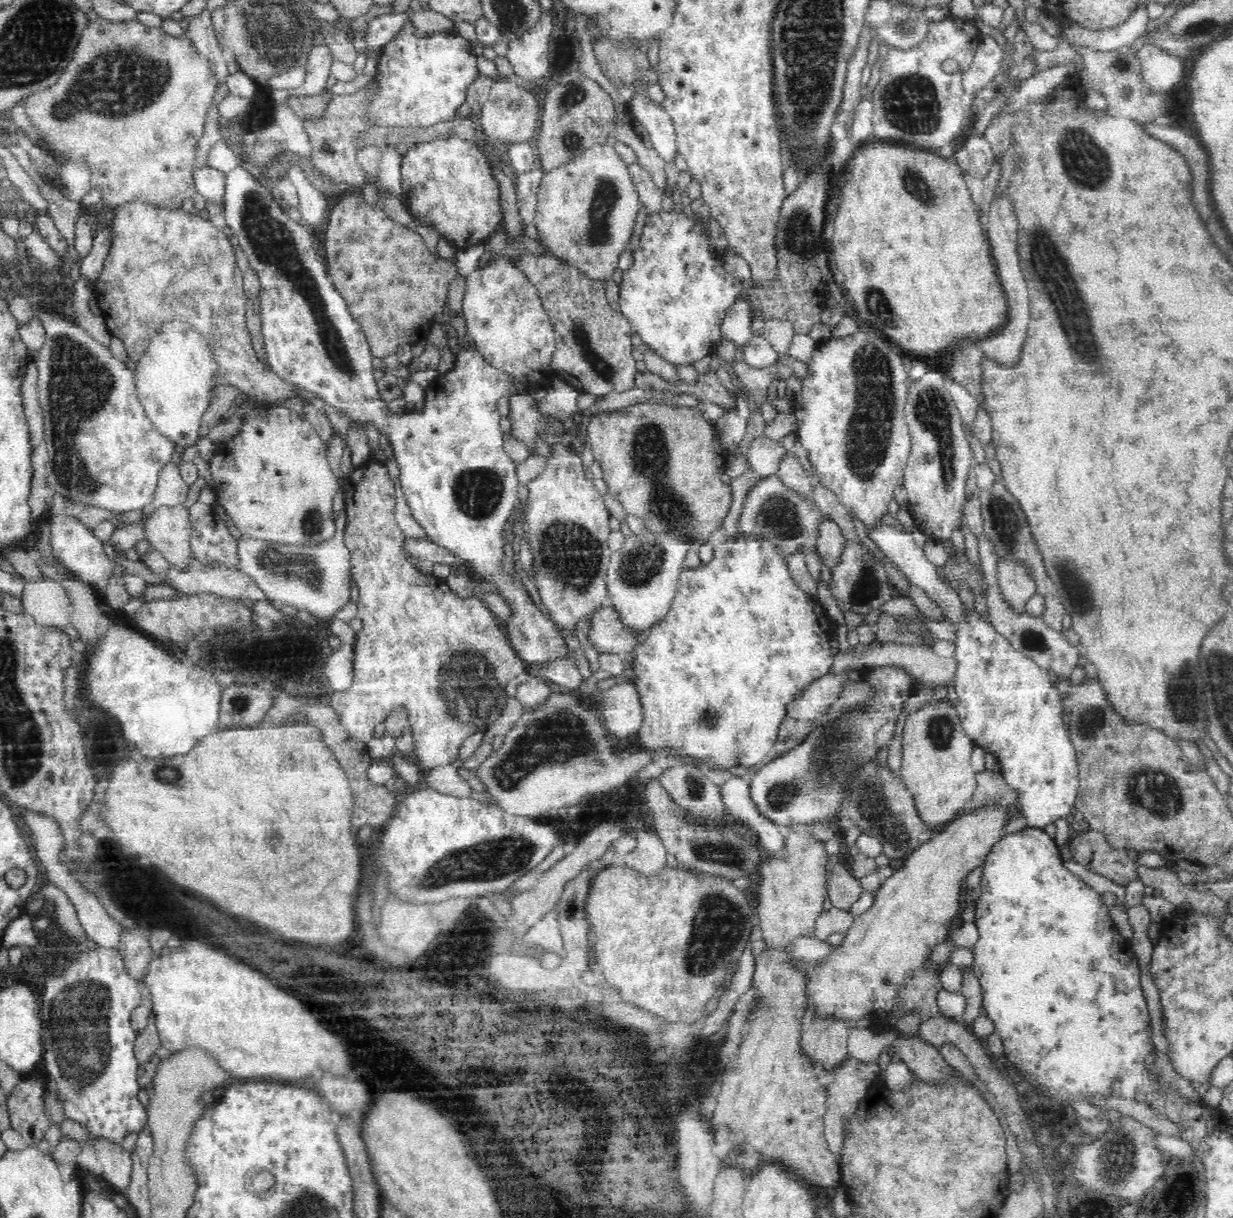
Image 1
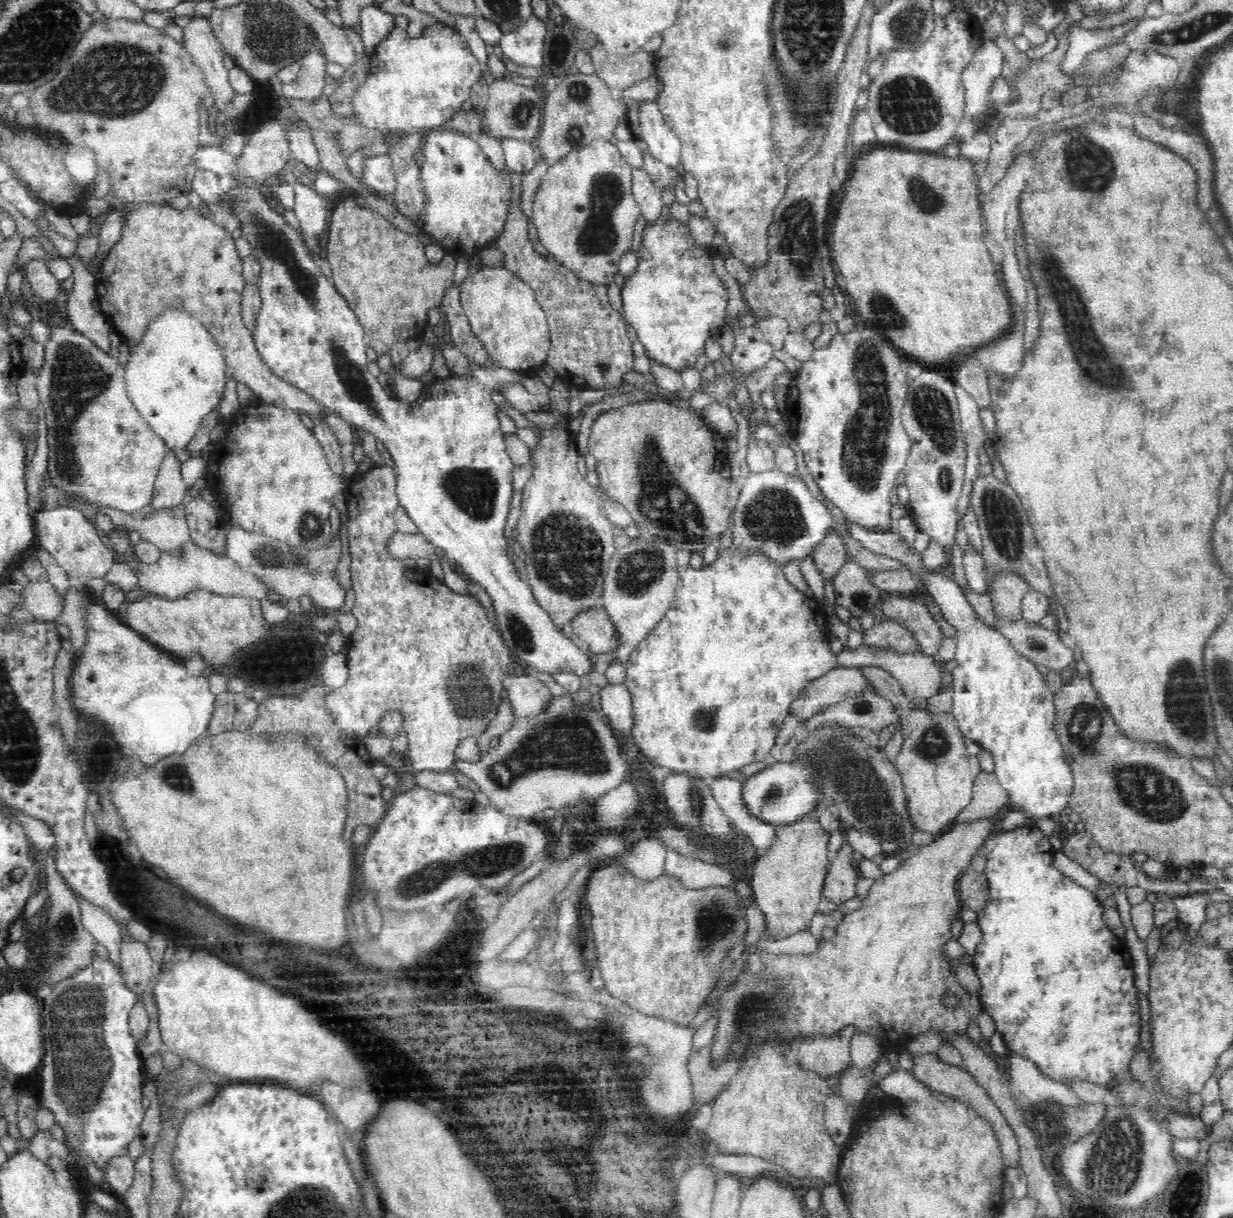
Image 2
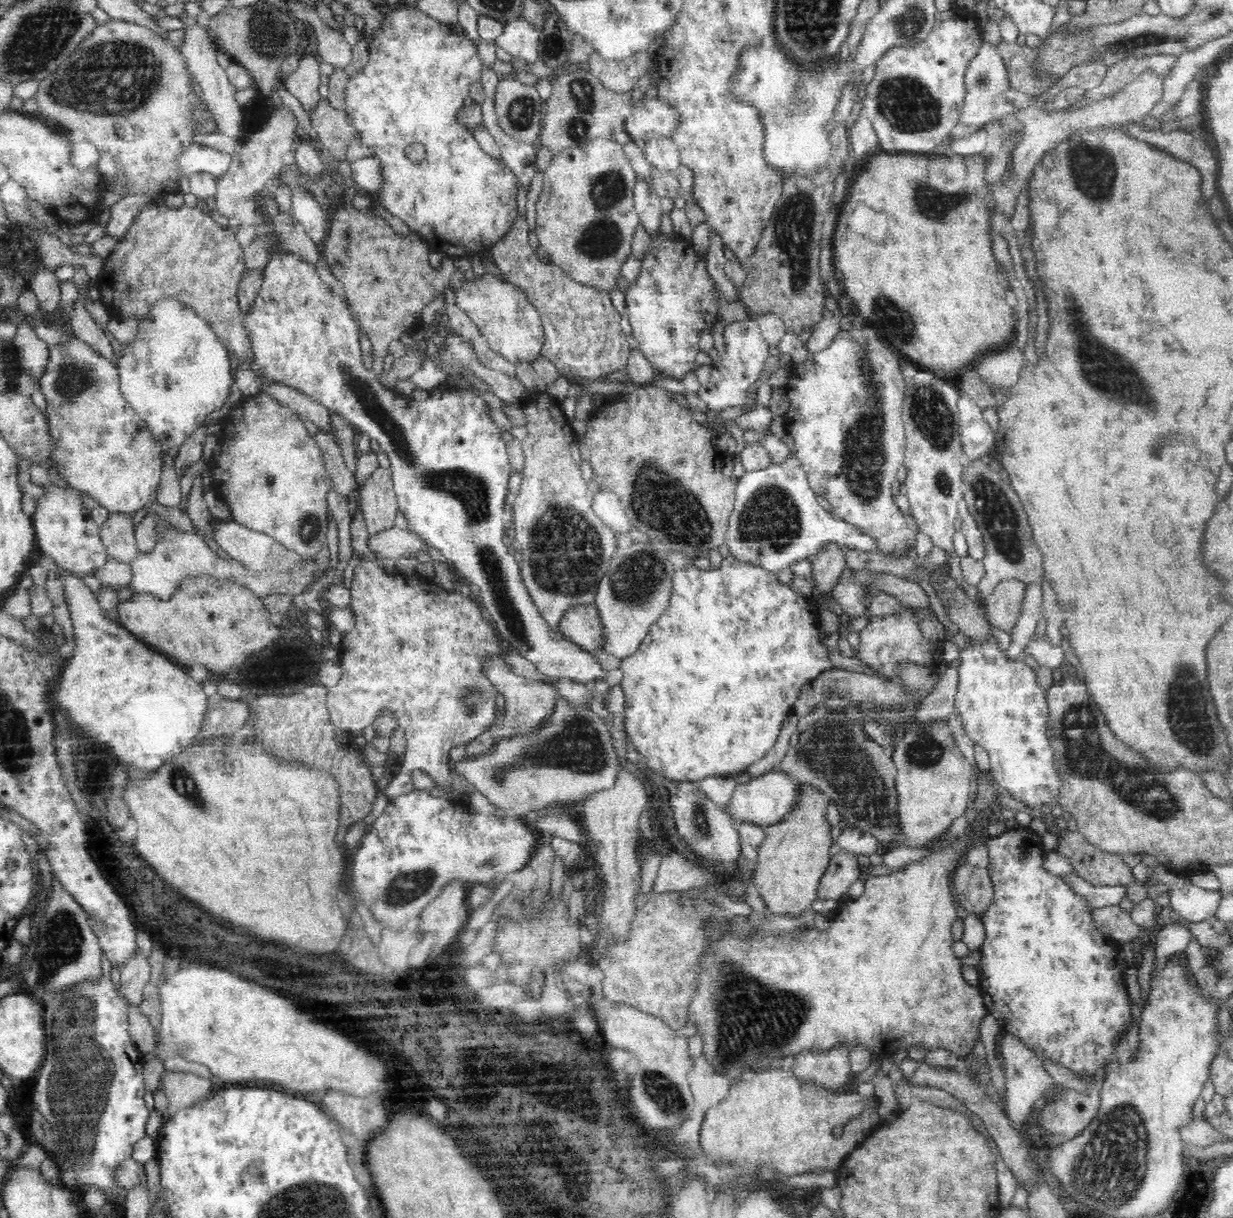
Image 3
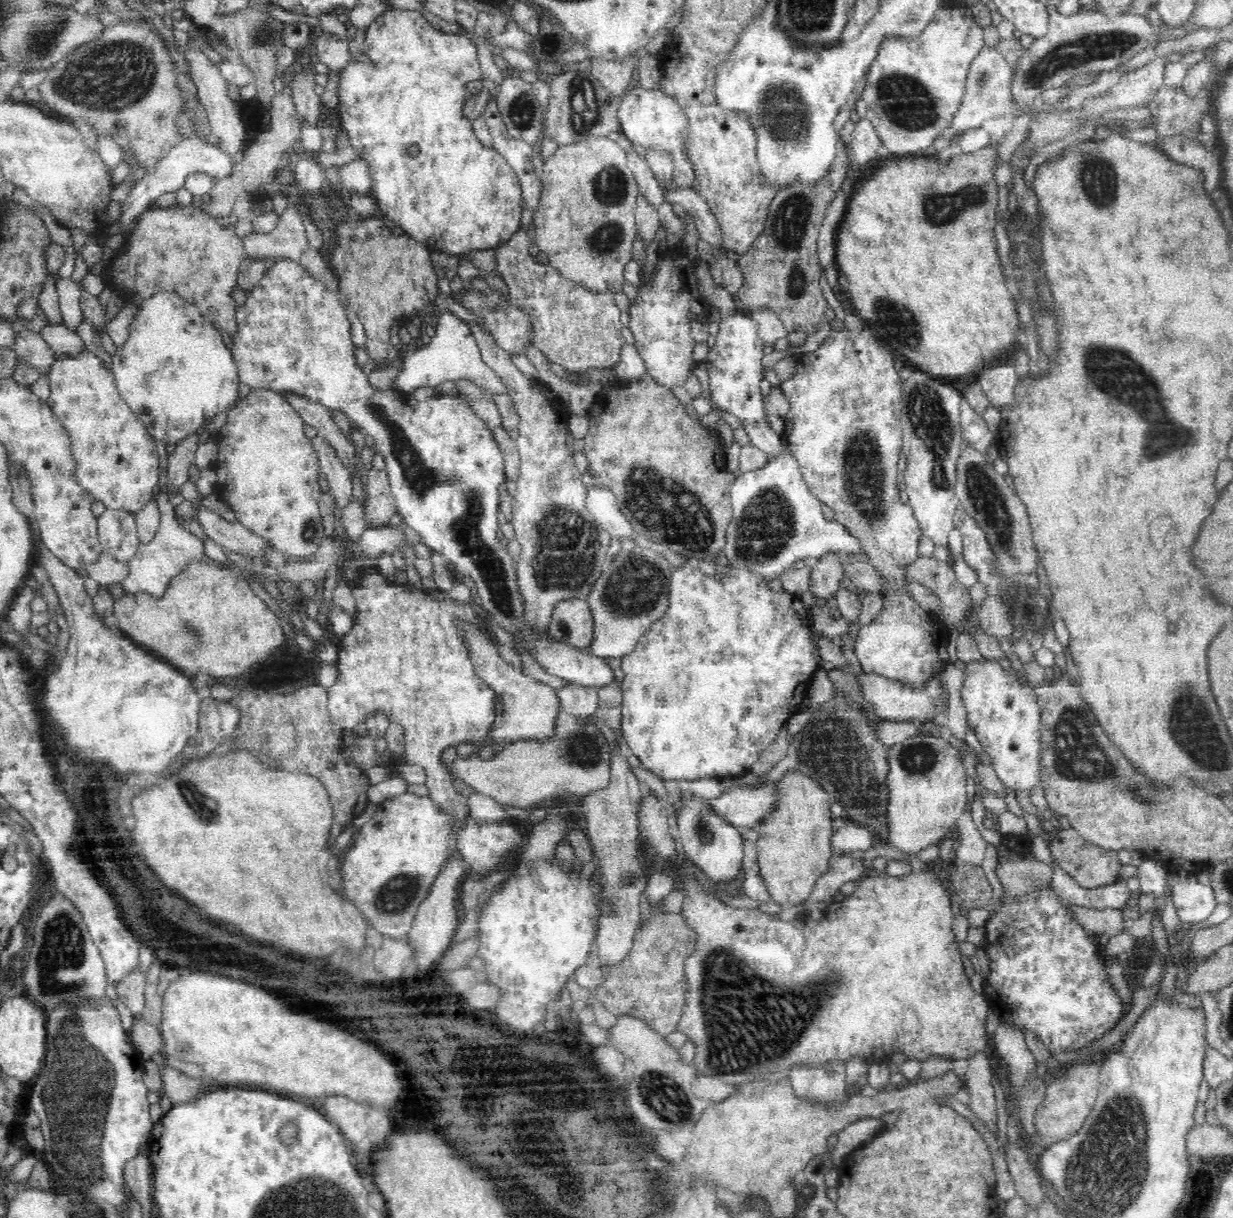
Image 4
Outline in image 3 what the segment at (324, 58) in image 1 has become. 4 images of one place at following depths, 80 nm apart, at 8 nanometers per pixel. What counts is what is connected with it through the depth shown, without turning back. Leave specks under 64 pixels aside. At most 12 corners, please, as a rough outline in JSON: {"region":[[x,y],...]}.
{"region":[[301,58],[284,81],[309,115],[322,99],[319,61]]}

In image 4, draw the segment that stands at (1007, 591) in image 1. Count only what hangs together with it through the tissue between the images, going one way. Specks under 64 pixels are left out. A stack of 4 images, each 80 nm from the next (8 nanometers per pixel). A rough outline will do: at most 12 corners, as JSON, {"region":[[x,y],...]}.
{"region":[[986,597],[976,612],[978,630],[998,643],[1011,636],[1009,608]]}

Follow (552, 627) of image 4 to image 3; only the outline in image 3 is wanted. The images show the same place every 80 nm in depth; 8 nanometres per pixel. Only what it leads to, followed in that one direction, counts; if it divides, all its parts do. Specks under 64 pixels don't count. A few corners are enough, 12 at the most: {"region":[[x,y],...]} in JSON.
{"region":[[594,603],[568,607],[555,631],[585,652],[602,647]]}

